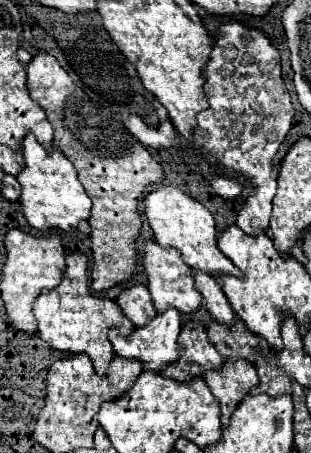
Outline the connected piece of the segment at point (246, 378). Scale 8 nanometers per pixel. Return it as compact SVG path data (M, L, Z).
M225 361L221 371L209 371L203 375L211 393L219 399L221 405L221 425L227 427L235 405L259 383L257 371L247 361Z

